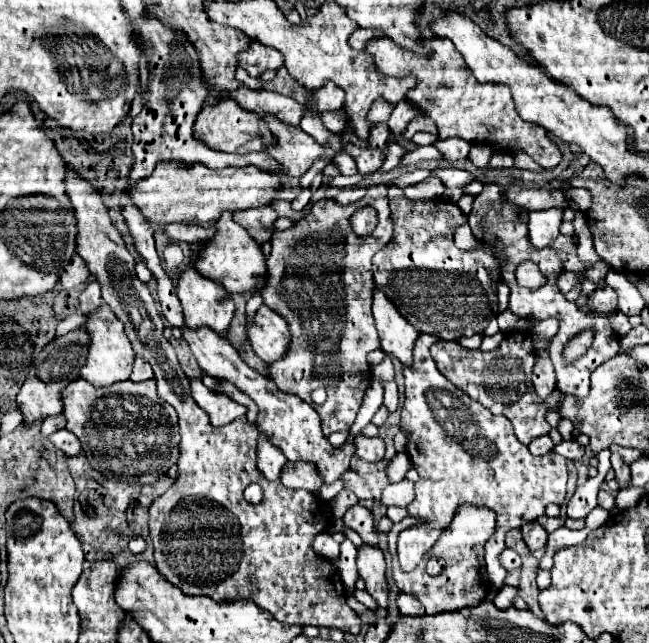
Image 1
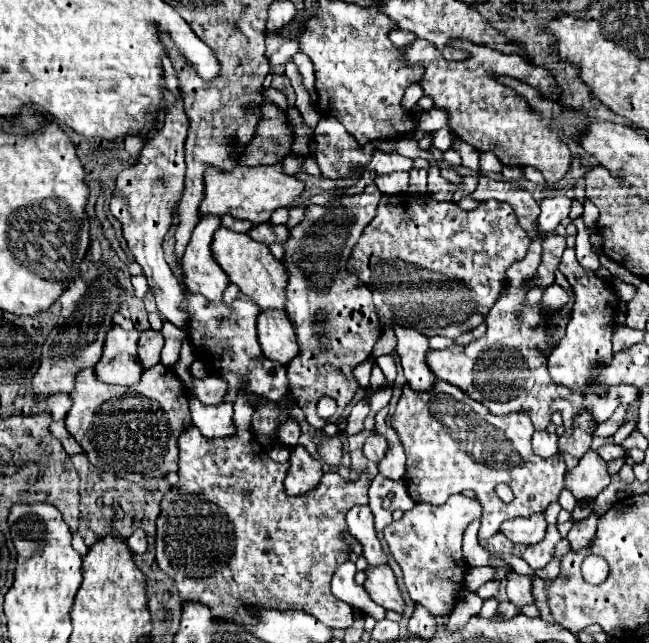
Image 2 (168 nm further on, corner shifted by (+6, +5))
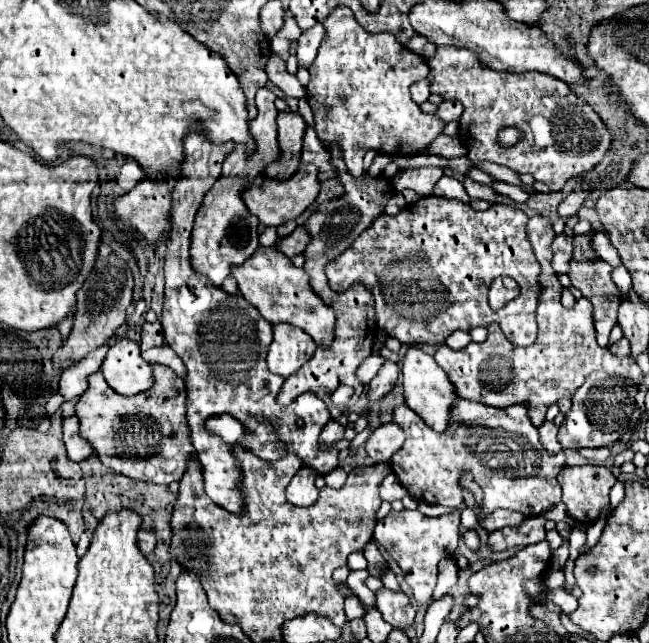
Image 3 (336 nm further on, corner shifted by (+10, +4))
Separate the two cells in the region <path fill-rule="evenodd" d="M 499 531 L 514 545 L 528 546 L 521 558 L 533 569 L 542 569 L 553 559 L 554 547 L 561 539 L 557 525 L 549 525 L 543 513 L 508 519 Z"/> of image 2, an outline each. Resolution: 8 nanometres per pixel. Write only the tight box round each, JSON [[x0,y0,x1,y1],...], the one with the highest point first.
[[499,513,548,546],[521,524,560,569]]

